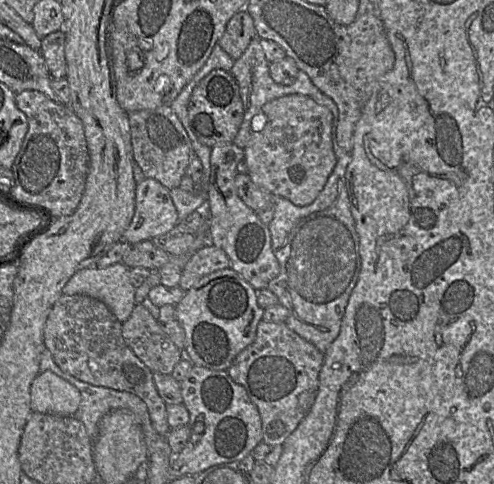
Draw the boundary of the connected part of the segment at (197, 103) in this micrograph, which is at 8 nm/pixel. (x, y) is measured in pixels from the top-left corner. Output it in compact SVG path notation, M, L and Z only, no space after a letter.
M215 69L193 89L188 103L189 125L198 141L210 148L233 142L243 119L238 84L230 71Z

